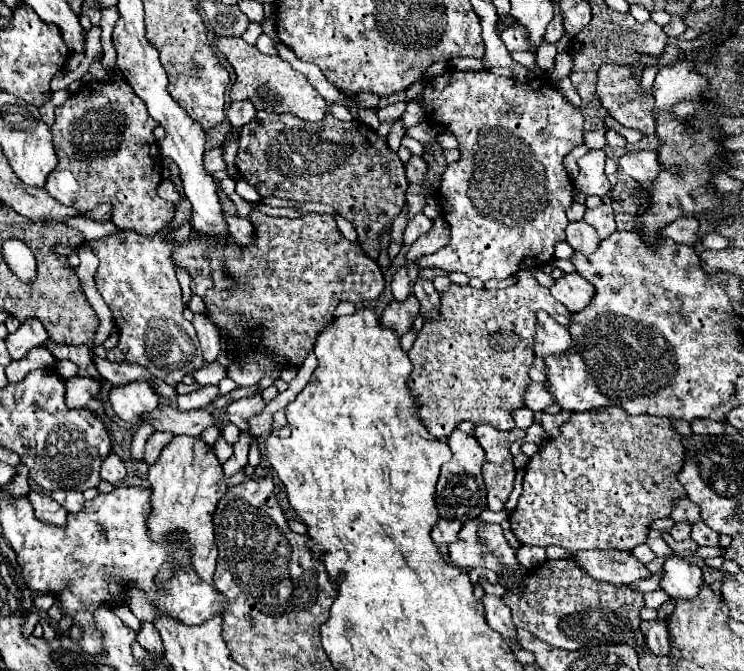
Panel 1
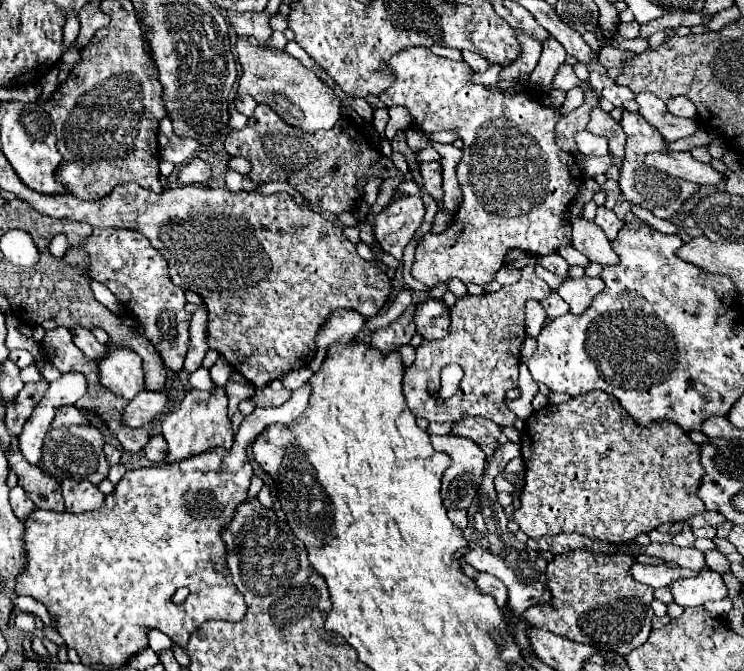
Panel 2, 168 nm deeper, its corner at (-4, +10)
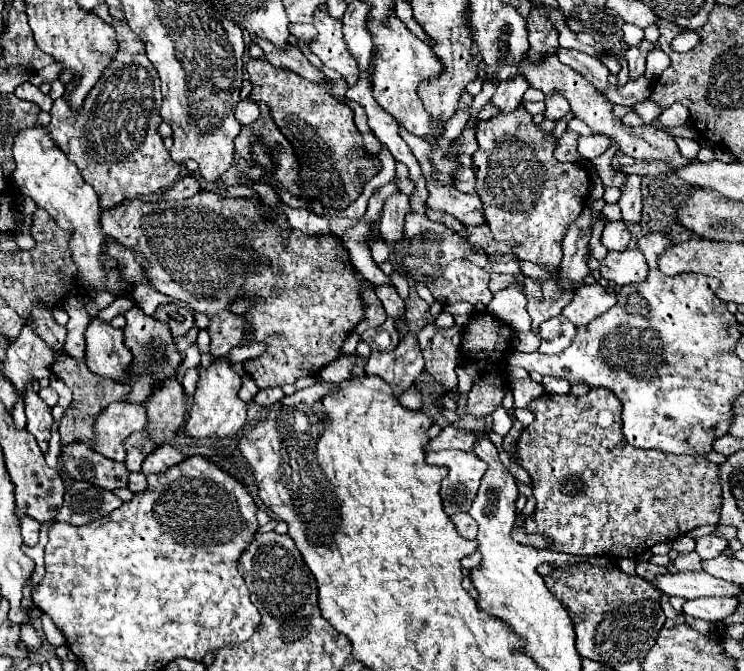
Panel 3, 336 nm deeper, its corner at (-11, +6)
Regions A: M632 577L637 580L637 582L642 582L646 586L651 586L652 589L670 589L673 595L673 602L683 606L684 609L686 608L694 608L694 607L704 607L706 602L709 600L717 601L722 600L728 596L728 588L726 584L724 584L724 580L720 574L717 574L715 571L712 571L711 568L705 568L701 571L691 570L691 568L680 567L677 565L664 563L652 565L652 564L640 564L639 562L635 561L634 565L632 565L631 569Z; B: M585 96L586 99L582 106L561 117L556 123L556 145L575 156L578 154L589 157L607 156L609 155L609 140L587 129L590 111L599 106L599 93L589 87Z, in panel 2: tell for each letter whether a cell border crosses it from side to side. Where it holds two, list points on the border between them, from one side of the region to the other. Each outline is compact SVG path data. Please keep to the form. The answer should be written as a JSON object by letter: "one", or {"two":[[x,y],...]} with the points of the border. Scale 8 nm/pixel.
{"A":{"two":[[699,571],[694,576],[677,580],[668,588]]},"B":{"two":[[586,129],[578,131],[573,137],[579,153]]}}

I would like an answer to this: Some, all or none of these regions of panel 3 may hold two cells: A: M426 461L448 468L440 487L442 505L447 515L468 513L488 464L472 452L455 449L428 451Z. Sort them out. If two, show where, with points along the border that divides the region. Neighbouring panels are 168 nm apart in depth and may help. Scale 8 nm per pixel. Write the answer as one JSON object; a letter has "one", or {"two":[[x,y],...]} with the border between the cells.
{"A":"one"}

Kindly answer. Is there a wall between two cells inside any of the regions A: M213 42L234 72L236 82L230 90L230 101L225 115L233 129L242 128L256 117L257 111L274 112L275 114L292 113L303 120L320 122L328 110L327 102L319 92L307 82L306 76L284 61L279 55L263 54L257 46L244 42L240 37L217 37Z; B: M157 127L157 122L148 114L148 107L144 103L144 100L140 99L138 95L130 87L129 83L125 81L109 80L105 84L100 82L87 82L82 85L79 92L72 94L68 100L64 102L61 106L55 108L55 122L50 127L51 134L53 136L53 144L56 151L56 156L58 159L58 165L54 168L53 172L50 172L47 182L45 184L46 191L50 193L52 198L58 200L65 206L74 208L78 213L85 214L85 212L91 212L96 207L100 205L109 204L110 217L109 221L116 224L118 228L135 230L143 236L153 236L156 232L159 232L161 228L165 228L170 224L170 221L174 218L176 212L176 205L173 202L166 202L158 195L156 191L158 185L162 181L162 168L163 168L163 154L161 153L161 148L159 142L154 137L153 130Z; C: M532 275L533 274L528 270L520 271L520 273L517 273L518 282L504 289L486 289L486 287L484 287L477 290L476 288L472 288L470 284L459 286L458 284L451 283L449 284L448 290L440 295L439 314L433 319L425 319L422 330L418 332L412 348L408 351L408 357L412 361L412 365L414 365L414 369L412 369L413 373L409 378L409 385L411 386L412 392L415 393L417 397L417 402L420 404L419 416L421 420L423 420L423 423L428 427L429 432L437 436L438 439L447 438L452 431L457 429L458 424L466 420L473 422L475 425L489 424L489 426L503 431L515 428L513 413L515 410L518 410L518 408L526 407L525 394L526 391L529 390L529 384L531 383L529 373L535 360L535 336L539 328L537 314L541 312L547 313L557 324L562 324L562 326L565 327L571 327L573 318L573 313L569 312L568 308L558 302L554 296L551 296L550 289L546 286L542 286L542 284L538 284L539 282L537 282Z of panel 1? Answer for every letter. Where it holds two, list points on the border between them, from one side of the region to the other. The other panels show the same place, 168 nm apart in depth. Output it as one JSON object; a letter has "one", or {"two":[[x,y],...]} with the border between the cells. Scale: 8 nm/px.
{"A":{"two":[[232,101],[248,100],[257,110]]},"B":"one","C":"one"}

